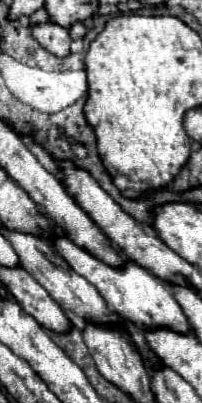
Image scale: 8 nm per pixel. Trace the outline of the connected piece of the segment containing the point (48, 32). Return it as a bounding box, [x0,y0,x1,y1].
[31,23,71,57]

